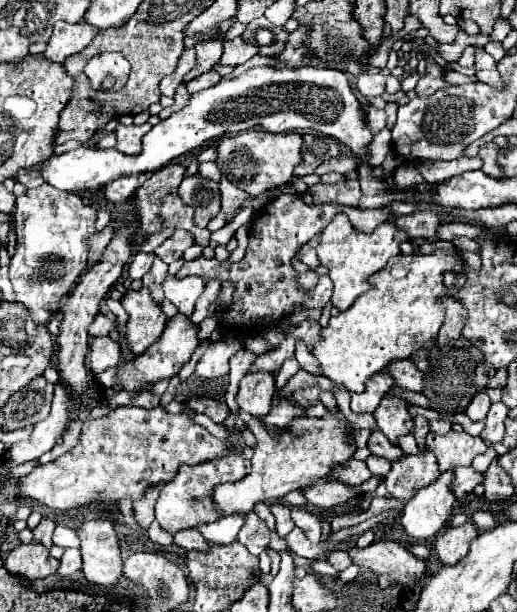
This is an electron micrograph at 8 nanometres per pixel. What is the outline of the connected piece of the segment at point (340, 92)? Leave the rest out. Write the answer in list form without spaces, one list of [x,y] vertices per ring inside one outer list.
[[[271,66],[249,68],[247,72],[237,74],[231,80],[225,80],[207,90],[195,92],[183,110],[171,114],[167,120],[161,120],[143,136],[143,150],[139,154],[129,156],[119,152],[117,148],[101,150],[101,148],[79,146],[61,156],[51,156],[43,170],[43,178],[51,186],[67,192],[97,190],[121,176],[151,174],[163,168],[167,162],[179,158],[181,154],[193,148],[199,148],[203,142],[211,138],[223,136],[227,132],[237,134],[257,126],[271,132],[313,130],[339,140],[359,160],[357,180],[361,184],[361,192],[365,196],[387,192],[387,180],[375,176],[373,174],[375,168],[365,162],[373,134],[367,124],[361,102],[353,94],[347,74],[341,70],[319,68],[319,66],[277,68],[277,70]]]

